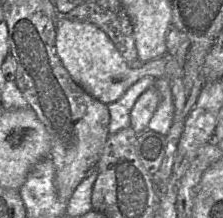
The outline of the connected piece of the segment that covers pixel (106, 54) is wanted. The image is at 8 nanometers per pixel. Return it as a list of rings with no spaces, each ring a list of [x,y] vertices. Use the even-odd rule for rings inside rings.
[[[58,16],[56,22],[56,52],[74,82],[106,105],[120,99],[130,86],[143,77],[172,80],[184,76],[184,61],[170,54],[149,61],[139,69],[133,69],[104,31],[93,24],[74,22],[64,16]]]

